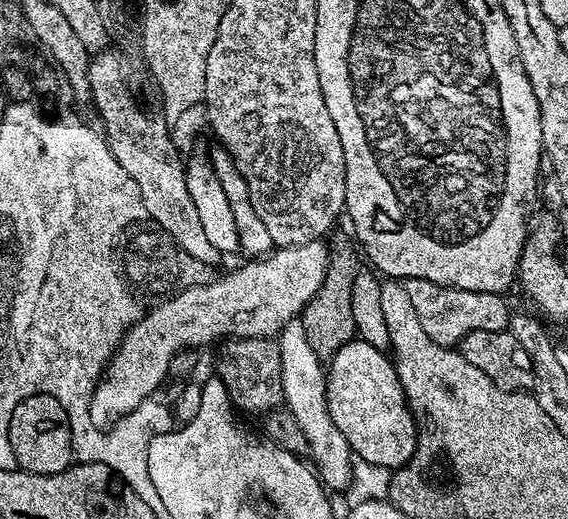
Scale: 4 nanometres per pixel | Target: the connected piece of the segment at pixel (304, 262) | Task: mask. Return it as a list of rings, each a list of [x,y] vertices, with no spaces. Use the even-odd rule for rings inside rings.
[[[316,240],[272,249],[266,256],[247,260],[244,266],[231,270],[227,275],[216,277],[214,282],[201,284],[193,288],[185,288],[179,294],[172,294],[170,298],[160,301],[151,311],[144,313],[138,322],[134,322],[123,339],[119,348],[103,371],[103,376],[95,386],[91,397],[89,416],[93,424],[106,428],[114,424],[119,418],[126,418],[137,404],[148,401],[151,394],[163,381],[169,378],[169,360],[177,356],[177,352],[188,348],[204,348],[210,342],[218,343],[229,338],[269,338],[274,339],[282,330],[286,322],[298,319],[303,309],[317,296],[317,288],[321,288],[321,280],[325,280],[329,246],[326,241]]]

